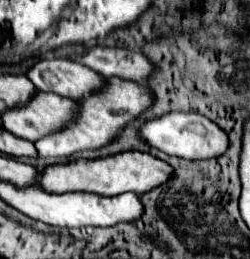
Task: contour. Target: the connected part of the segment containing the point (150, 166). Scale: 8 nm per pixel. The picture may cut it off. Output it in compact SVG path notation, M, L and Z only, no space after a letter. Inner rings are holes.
M127 151L127 153L117 153L91 161L79 159L67 165L49 165L45 171L41 171L41 187L57 193L83 191L95 195L119 195L125 191L133 191L137 195L143 195L165 185L171 179L171 175L173 175L173 167L161 161L159 157L141 151Z

